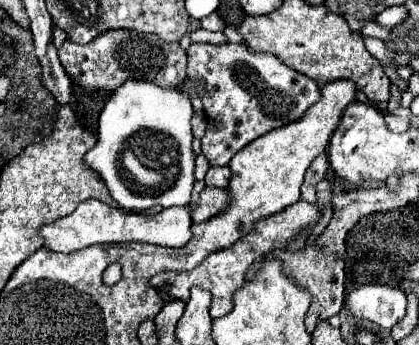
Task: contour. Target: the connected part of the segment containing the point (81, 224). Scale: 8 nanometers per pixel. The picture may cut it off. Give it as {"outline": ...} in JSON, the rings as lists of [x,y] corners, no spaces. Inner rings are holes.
{"outline":[[[100,200],[82,202],[72,214],[58,218],[52,224],[40,228],[40,236],[44,238],[44,246],[54,252],[76,252],[94,244],[120,244],[120,242],[148,242],[156,246],[186,246],[192,238],[192,220],[190,208],[164,208],[158,214],[138,214],[126,212],[122,208],[114,208]]]}

